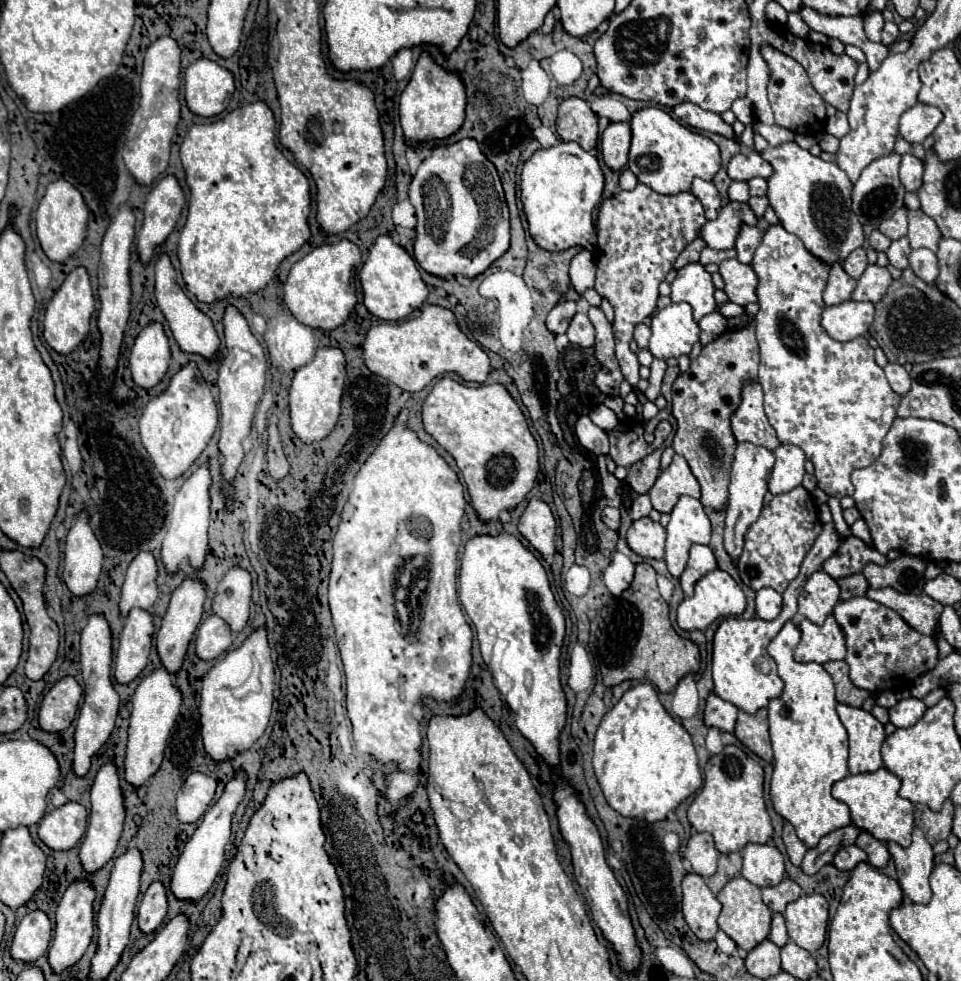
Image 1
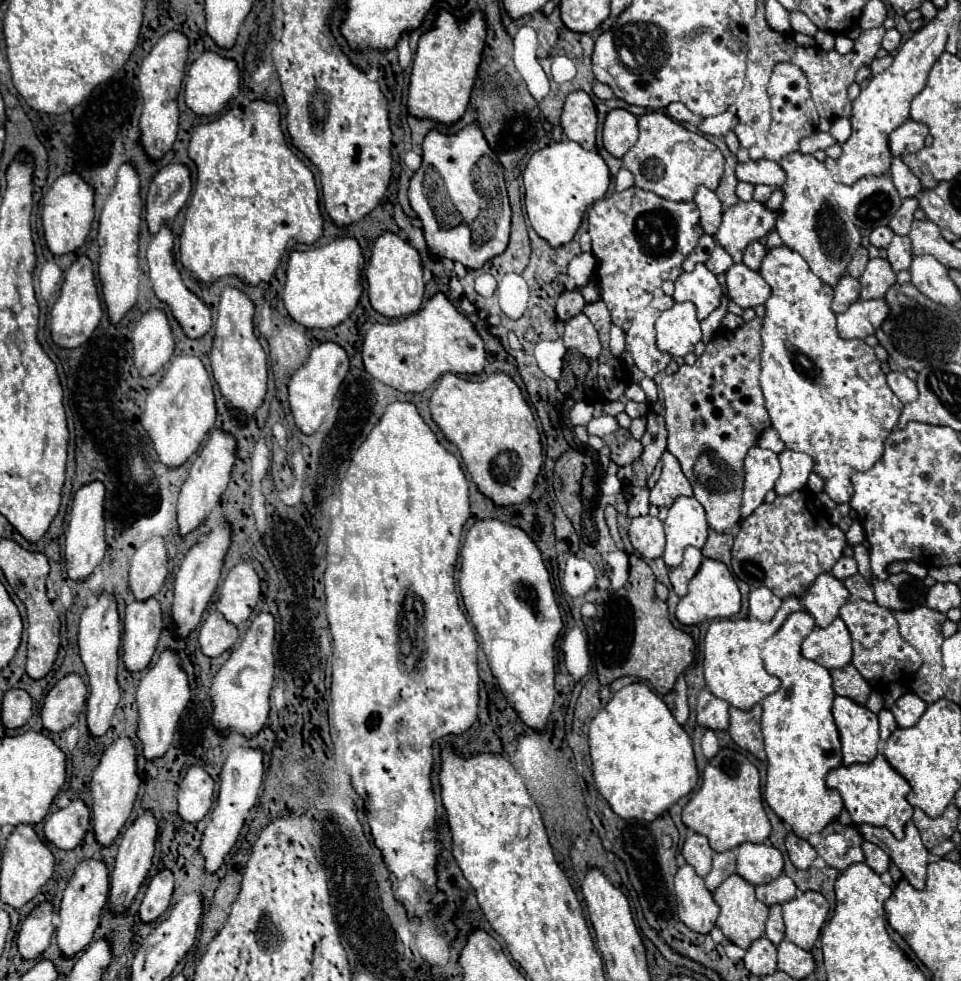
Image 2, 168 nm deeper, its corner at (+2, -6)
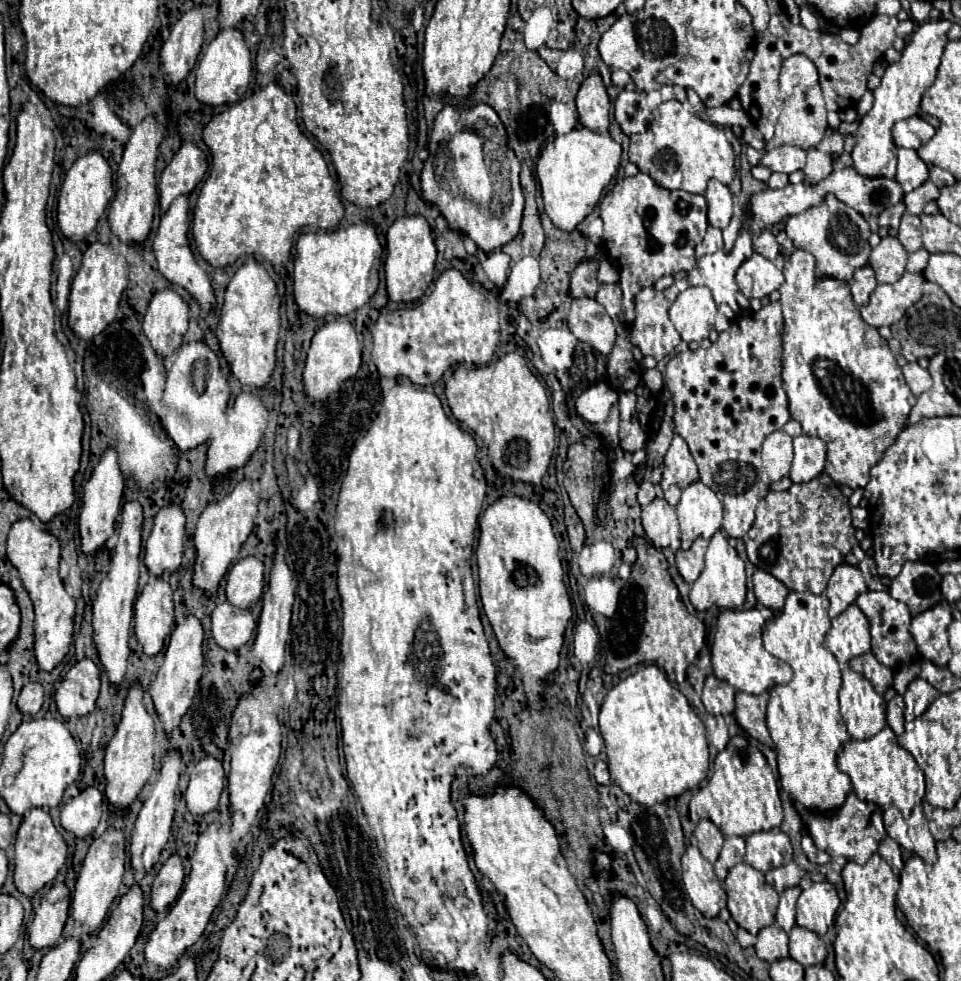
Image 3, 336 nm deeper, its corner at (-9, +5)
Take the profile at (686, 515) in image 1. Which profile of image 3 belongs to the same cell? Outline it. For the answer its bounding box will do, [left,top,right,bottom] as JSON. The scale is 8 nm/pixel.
[674,480,722,550]

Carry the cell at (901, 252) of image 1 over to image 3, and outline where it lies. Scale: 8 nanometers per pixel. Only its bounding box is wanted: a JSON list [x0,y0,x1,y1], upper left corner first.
[898,212,922,252]

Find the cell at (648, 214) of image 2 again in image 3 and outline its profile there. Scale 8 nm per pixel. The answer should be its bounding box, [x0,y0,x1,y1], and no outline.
[600,172,708,324]

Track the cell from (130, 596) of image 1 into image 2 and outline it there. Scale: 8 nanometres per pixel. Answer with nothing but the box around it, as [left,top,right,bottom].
[129,537,167,601]

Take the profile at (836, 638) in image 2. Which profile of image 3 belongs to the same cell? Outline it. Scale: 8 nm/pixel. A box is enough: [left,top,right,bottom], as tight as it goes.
[826,604,870,668]

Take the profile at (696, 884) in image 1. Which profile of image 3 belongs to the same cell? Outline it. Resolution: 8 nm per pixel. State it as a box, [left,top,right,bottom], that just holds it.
[682,846,726,918]

